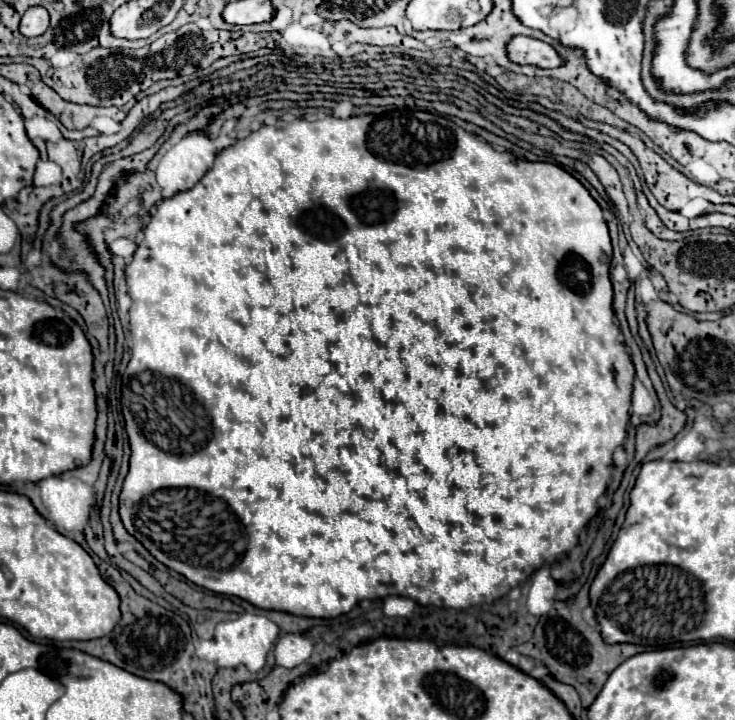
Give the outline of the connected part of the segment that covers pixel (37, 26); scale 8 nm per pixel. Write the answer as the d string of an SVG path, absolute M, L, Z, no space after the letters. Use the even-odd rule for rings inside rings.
M30 7L24 17L20 19L20 33L24 37L38 37L42 35L50 25L50 17L46 9L42 7Z

